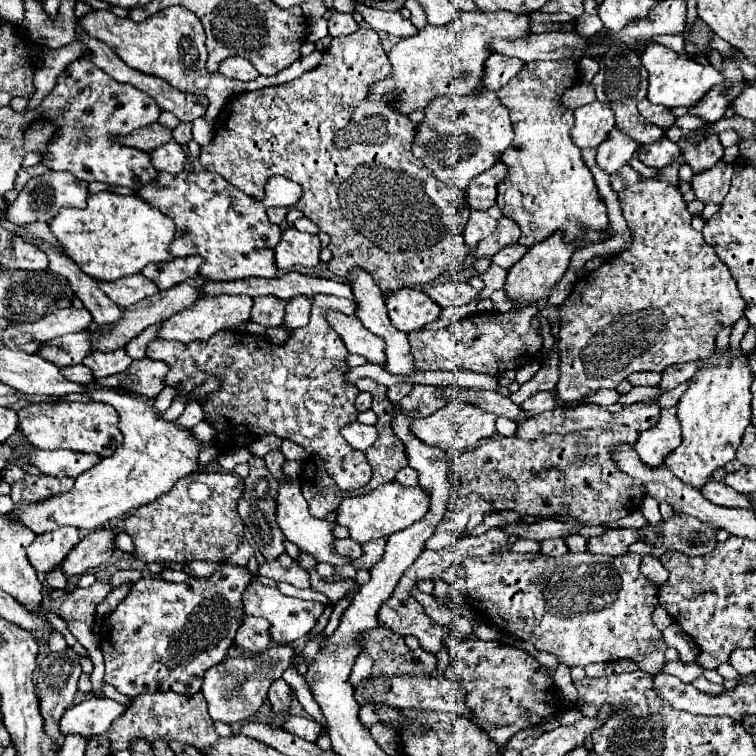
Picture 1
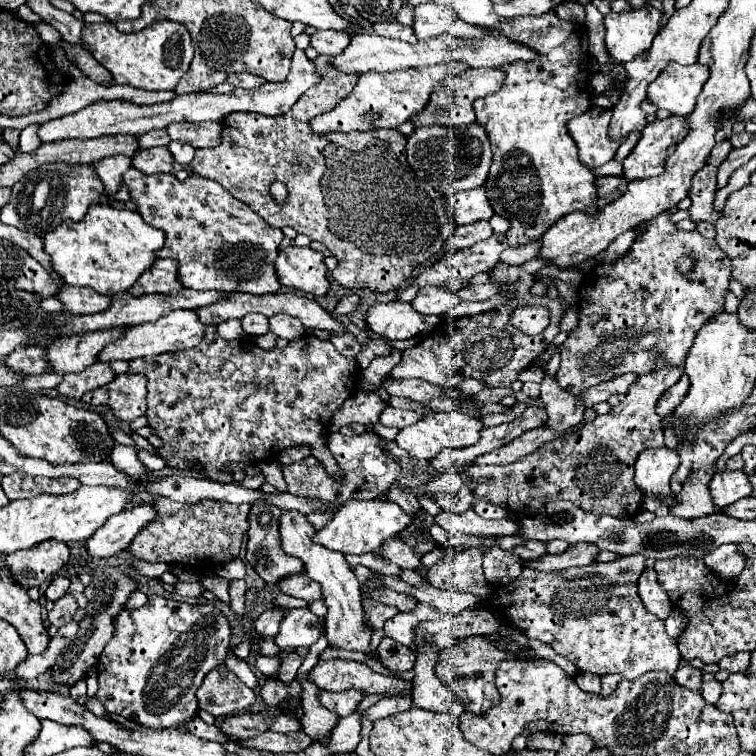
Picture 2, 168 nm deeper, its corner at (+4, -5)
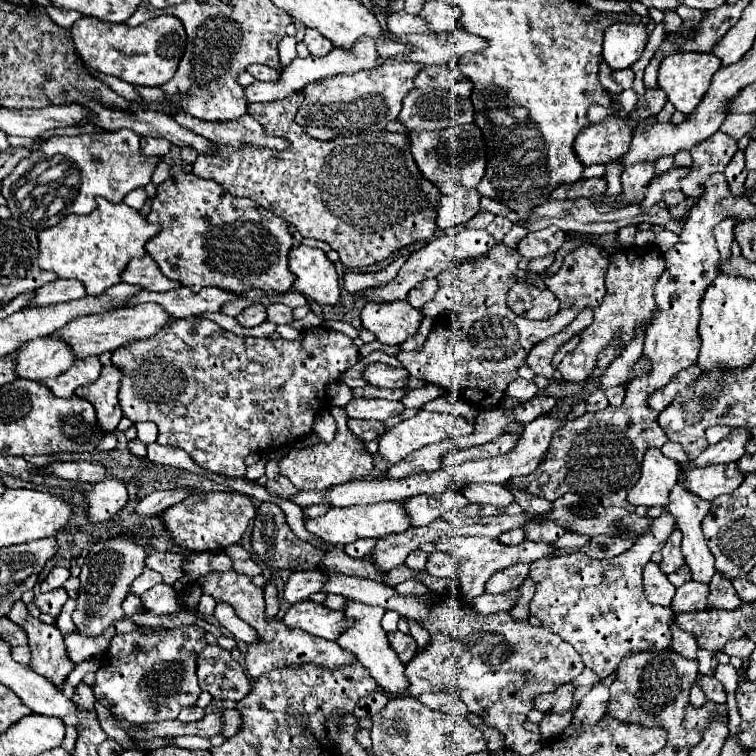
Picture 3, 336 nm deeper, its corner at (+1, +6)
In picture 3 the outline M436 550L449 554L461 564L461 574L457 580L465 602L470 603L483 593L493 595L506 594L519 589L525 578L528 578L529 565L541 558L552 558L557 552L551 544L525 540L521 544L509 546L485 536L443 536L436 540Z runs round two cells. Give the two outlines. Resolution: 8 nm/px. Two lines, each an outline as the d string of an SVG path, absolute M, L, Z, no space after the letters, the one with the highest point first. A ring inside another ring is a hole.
M443 536L442 539L436 540L436 550L449 554L461 564L461 574L457 580L460 591L465 602L470 603L476 596L481 596L484 593L484 586L487 580L500 572L501 570L512 567L516 564L530 565L541 558L552 558L557 552L551 544L533 542L532 540L525 540L521 544L509 546L499 542L498 539L491 539L485 536Z
M522 563L496 572L485 583L484 593L499 595L519 589L525 578L528 578L528 573L529 565Z

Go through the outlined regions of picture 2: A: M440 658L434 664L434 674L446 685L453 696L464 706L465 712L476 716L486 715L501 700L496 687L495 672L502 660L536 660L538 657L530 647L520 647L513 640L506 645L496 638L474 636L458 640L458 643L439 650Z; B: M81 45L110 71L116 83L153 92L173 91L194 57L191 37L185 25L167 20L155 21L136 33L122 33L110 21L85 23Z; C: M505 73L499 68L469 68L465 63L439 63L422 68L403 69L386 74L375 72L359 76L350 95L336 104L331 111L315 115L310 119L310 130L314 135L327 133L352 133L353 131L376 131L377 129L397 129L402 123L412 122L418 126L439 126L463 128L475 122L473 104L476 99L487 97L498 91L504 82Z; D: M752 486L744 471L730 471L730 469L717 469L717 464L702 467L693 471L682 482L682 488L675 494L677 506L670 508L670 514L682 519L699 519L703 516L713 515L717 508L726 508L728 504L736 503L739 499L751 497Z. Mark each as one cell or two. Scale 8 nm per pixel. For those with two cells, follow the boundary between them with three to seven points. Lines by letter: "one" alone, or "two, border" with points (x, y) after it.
A: one
B: one
C: two, border (469, 68), (458, 73), (449, 73), (441, 84), (431, 91), (423, 109), (410, 121)
D: two, border (718, 469), (710, 477), (708, 484), (710, 499), (717, 507)

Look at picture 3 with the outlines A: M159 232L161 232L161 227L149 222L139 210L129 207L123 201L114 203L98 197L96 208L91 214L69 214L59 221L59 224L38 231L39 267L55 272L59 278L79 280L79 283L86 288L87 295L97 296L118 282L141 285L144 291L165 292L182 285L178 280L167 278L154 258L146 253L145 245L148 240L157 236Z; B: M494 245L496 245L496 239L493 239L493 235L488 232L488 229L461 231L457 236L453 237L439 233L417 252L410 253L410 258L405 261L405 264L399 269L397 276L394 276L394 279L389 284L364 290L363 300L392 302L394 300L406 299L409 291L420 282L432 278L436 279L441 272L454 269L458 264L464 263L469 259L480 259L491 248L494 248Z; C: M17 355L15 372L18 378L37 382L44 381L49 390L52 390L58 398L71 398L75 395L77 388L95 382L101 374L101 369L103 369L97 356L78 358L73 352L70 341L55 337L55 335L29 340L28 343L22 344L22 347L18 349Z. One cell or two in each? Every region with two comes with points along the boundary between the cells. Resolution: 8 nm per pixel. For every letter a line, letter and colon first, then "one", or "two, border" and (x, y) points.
A: two, border (146, 253), (134, 258), (127, 265), (120, 274), (122, 281)
B: one
C: two, border (78, 359), (66, 370), (44, 381)

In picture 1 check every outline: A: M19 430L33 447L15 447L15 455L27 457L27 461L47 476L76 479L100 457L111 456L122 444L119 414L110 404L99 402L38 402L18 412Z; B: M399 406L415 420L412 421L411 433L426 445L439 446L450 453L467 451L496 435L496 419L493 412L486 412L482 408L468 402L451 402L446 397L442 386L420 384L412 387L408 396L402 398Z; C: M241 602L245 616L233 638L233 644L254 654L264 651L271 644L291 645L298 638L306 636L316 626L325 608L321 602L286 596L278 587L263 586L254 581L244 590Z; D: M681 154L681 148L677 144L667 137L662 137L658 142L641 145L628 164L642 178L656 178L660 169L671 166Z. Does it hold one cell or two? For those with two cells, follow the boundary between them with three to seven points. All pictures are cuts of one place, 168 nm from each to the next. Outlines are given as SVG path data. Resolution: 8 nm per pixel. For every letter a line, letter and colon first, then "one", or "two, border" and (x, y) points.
A: two, border (33, 447), (47, 450), (65, 448), (79, 452), (95, 453), (99, 457)
B: two, border (448, 400), (436, 411), (415, 419)
C: two, border (245, 615), (260, 616), (267, 621), (267, 634), (272, 643)
D: two, border (636, 154), (646, 165), (659, 170)

